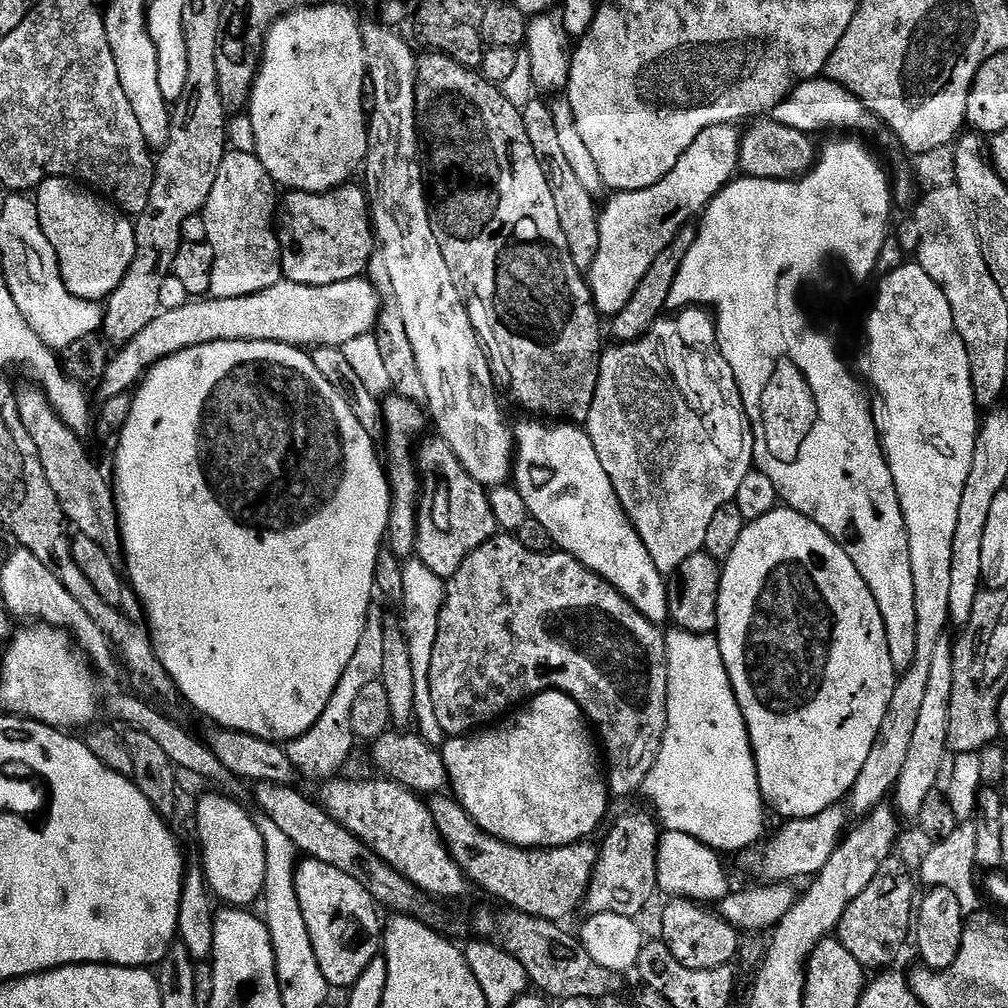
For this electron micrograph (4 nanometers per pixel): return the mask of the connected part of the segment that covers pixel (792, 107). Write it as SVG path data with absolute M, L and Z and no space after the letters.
M827 78L799 81L792 93L772 109L770 116L777 124L809 134L832 132L835 128L845 128L848 134L860 134L856 132L872 132L878 128L875 114L857 96Z

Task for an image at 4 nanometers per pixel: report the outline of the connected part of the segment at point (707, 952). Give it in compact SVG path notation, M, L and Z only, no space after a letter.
M672 898L667 901L664 913L660 916L660 932L664 945L690 970L714 970L735 961L736 951L740 948L741 933L730 926L719 911L710 909L703 903L687 898Z

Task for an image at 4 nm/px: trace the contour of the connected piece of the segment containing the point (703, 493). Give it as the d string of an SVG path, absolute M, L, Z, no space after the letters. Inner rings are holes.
M692 306L684 312L681 316L676 316L673 320L669 318L661 318L656 321L656 324L648 331L645 336L637 340L630 340L627 342L616 342L611 346L613 348L605 347L600 357L600 373L598 374L598 386L594 394L594 402L590 406L590 414L586 421L586 431L590 442L594 442L594 450L598 450L598 462L602 462L602 470L606 470L606 474L610 478L610 482L614 486L614 490L620 499L620 505L624 508L625 514L628 516L629 522L634 526L634 530L642 538L642 542L646 546L646 550L650 554L650 558L654 558L654 566L658 566L658 570L665 574L671 574L678 570L678 566L682 566L682 562L686 562L686 558L693 556L695 552L701 551L706 542L706 529L710 527L710 521L713 520L714 514L718 514L718 510L722 510L726 505L733 503L738 494L738 486L742 486L742 478L746 478L748 472L753 471L754 468L754 434L752 433L752 423L748 420L748 415L744 412L744 403L740 397L740 388L736 384L734 378L734 370L730 370L730 362L726 362L726 358L720 352L720 347L716 345L716 326L711 315L708 316L703 307Z

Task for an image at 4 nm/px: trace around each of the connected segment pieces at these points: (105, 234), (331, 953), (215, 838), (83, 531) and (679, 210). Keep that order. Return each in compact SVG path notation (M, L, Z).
M49 176L35 189L34 199L38 218L42 222L42 230L56 251L56 261L60 267L62 278L66 282L66 290L83 300L107 301L108 295L122 282L130 262L134 262L136 249L135 223L119 208L101 198L95 191L84 186L77 186L71 179Z
M307 858L296 865L296 889L302 919L310 930L310 942L314 942L314 955L322 966L322 978L326 978L329 989L350 990L362 978L362 970L382 952L382 920L380 924L376 901L350 874Z
M204 796L196 804L196 836L200 839L200 856L208 887L217 901L247 909L264 894L266 850L262 834L252 820L252 812L224 796Z
M27 386L20 388L16 393L18 402L18 418L22 418L22 426L26 426L30 439L34 442L34 447L38 450L38 458L42 458L42 470L46 470L46 482L50 482L54 494L58 497L58 502L64 511L65 521L79 535L90 538L108 558L119 561L124 554L124 543L120 537L120 519L116 510L116 494L113 485L106 477L100 473L100 468L88 457L88 452L84 449L84 444L80 441L81 437L50 406L46 394L38 386Z
M719 124L702 130L666 178L646 190L609 195L608 205L605 208L603 205L598 212L598 258L594 258L594 266L586 274L592 300L601 317L617 316L624 309L634 296L634 290L638 290L638 282L642 282L650 266L654 266L654 258L658 258L677 234L689 227L708 203L732 183L740 166L742 132L738 129L736 124Z

